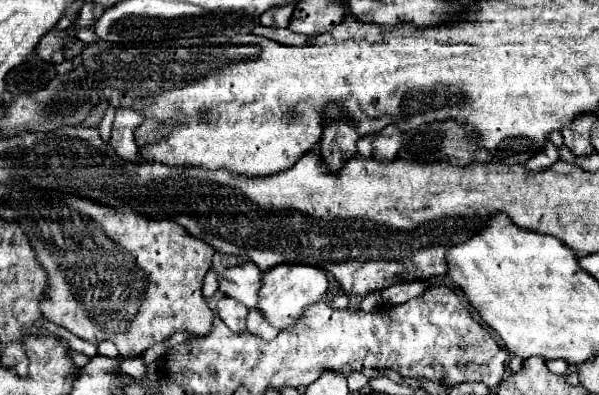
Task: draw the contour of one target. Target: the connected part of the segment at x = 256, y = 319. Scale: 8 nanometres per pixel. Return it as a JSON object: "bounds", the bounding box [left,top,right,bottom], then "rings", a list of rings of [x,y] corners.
{"bounds":[246,310,278,340],"rings":[[[248,310],[248,318],[246,318],[246,328],[248,332],[264,338],[264,340],[274,340],[278,336],[278,330],[272,328],[272,324],[268,324],[268,320],[254,310]]]}

